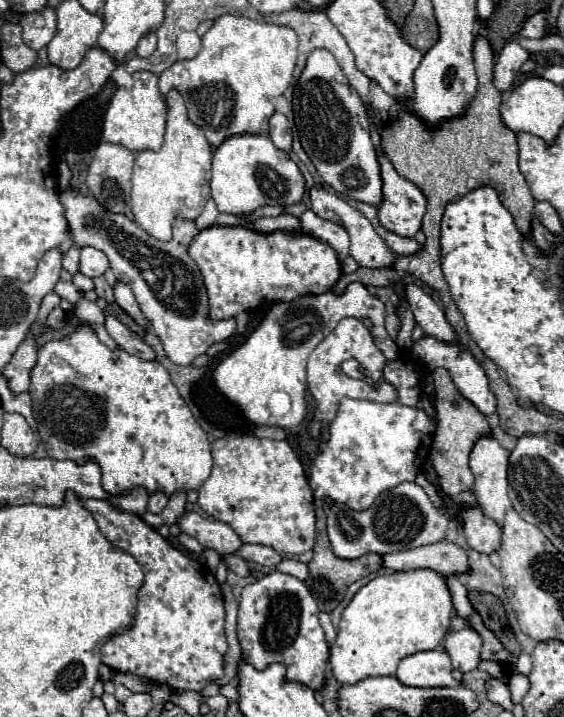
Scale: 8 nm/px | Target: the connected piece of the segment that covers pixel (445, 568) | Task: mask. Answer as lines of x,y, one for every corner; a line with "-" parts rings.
447,540
395,552
383,556
383,566
393,570
417,570
417,568
431,568
439,574
455,574
455,572
467,572
467,554
457,544
451,544

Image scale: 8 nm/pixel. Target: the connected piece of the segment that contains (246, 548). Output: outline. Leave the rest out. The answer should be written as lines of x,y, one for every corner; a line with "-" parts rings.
243,544
235,554
245,558
247,562
257,562
269,568
275,568
281,562
281,556
273,548
261,546
261,544

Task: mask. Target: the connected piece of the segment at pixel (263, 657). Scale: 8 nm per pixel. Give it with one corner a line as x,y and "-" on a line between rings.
273,572
263,580
245,586
239,602
237,622
243,658
257,670
263,670
273,662
283,662
287,666
287,680
295,680
311,690
319,690
325,680
329,646
317,614
317,602
307,586
289,574

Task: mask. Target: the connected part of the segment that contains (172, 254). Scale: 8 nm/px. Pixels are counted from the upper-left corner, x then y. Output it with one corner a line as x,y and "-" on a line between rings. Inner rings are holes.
69,190
61,192
61,204
65,206
65,218
69,220
75,246
95,246
107,254
113,274
119,282
129,284
153,332
161,338
165,352
167,348
175,348
175,364
191,365
195,356
205,354
211,344
223,342
235,332
235,318
209,320
205,284
197,264
187,252
193,236
199,234
195,222
177,218
173,224
173,240
159,242
123,214
107,212
93,196

